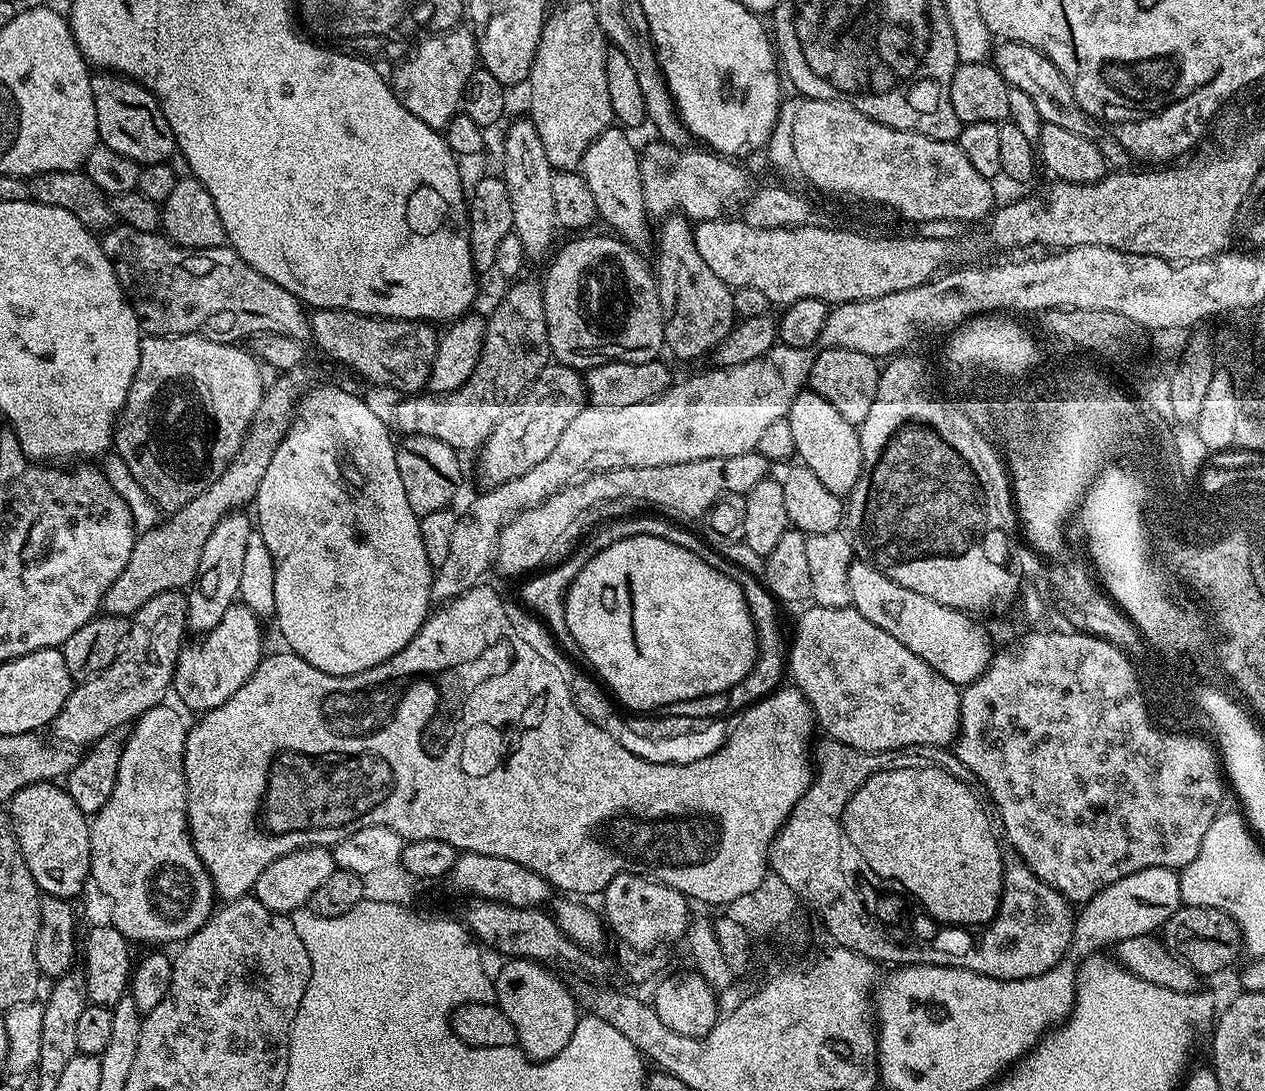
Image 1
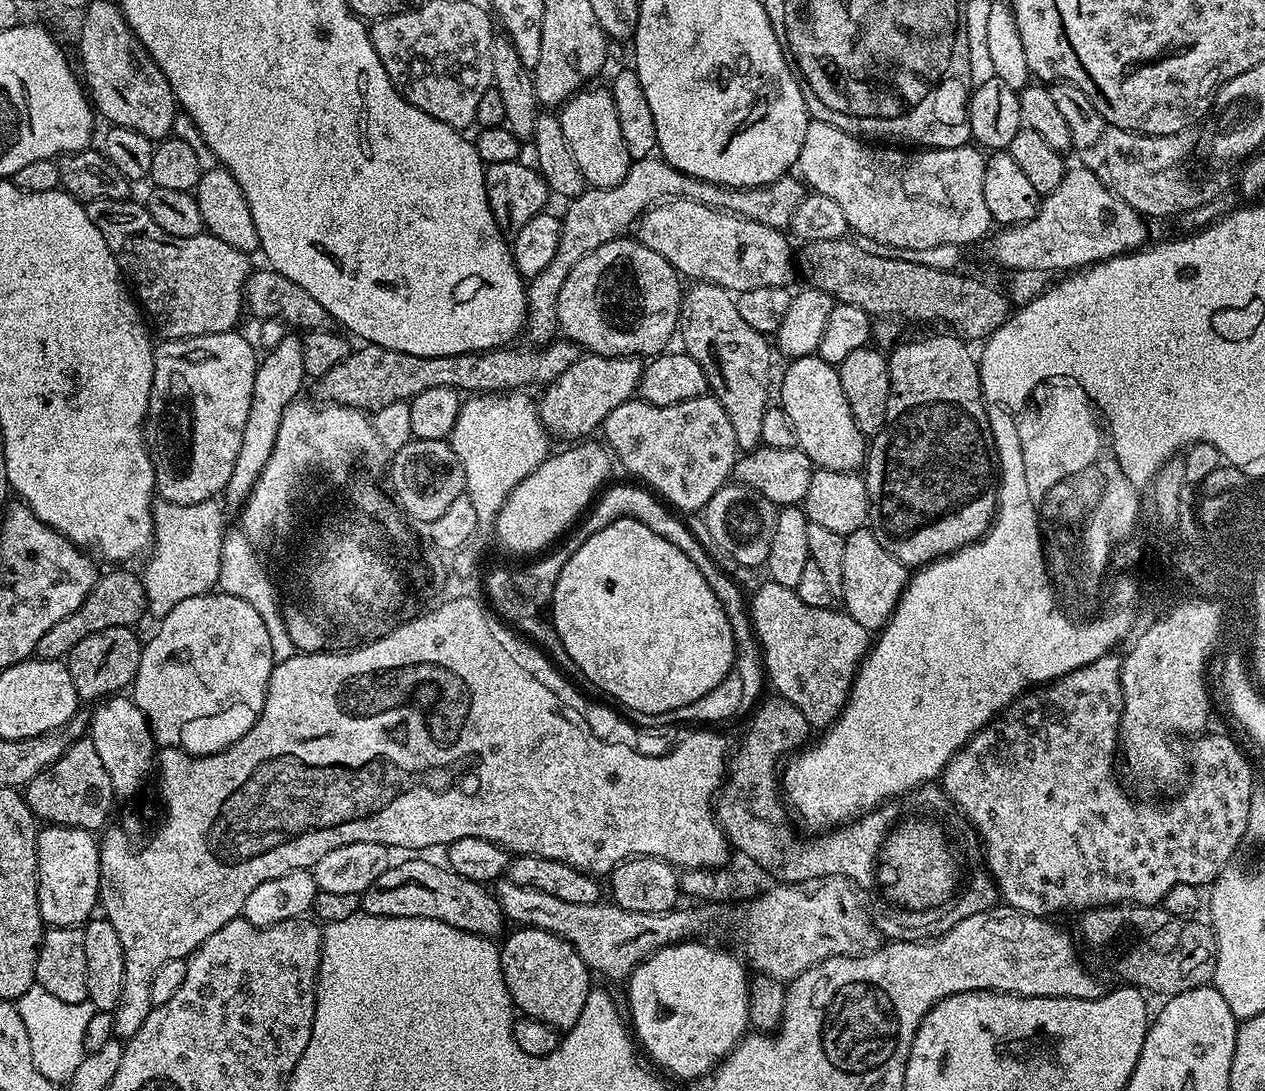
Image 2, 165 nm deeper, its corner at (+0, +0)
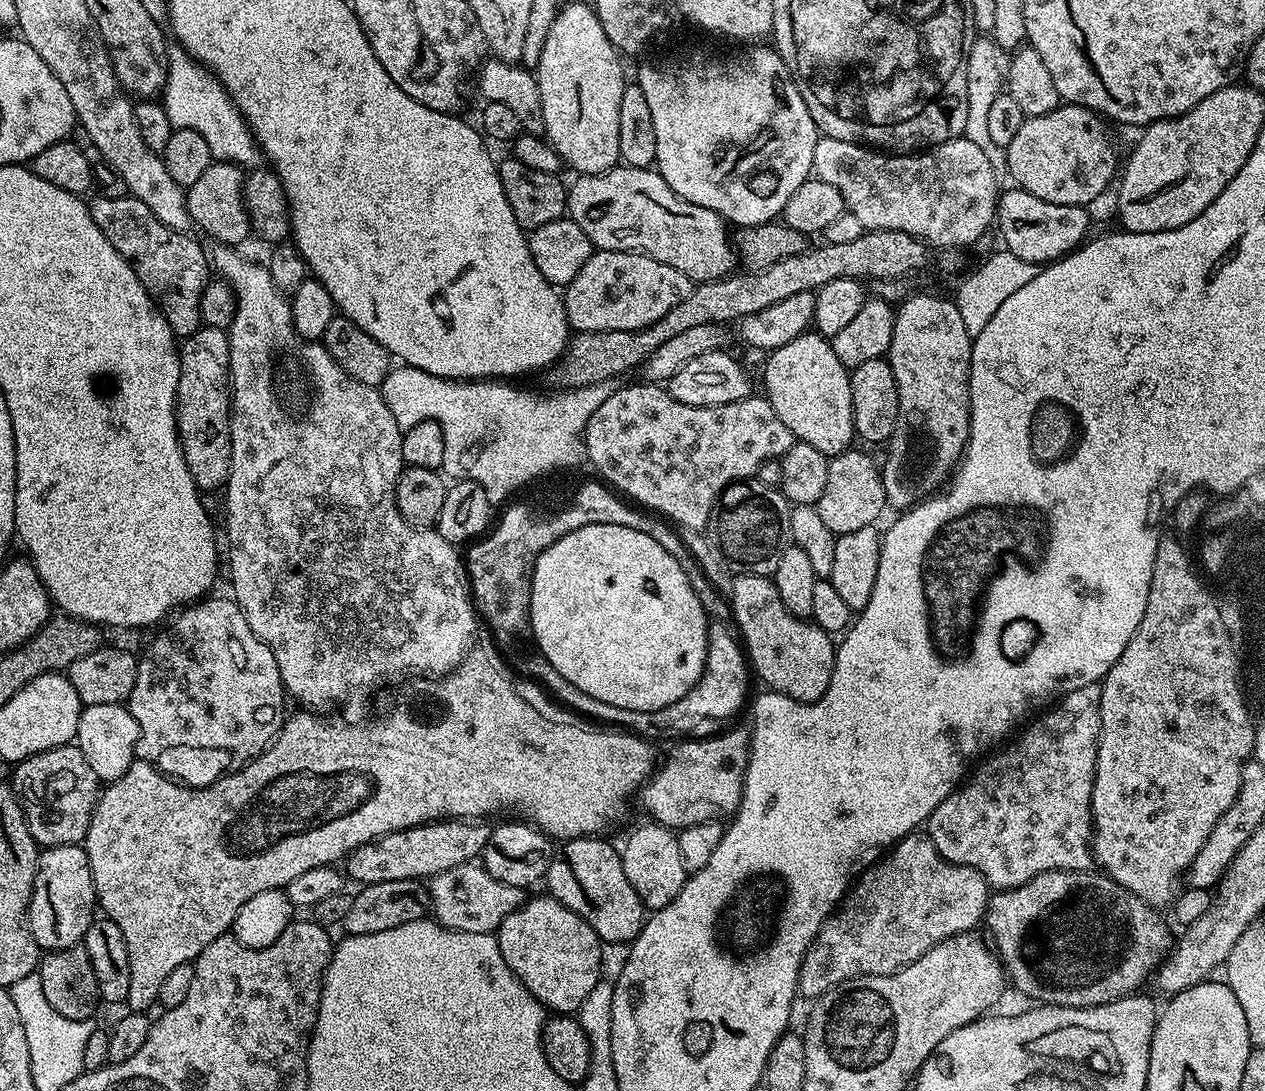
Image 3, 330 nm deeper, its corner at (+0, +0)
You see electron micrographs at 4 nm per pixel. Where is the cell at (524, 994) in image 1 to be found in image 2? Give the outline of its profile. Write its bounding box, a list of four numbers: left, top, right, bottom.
[499,926,588,1028]

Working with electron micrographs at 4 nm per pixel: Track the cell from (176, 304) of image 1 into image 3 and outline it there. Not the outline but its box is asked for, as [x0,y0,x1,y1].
[88,196,210,337]

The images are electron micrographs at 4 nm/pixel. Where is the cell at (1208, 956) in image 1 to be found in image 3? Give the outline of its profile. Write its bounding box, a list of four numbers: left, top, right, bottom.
[983,870,1174,1008]

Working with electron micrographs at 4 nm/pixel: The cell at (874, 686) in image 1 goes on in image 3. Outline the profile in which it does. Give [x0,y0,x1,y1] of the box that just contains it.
[730,575,836,704]

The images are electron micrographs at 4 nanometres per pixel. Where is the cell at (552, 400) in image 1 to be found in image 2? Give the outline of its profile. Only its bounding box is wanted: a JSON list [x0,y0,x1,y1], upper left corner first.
[538,355,644,438]

